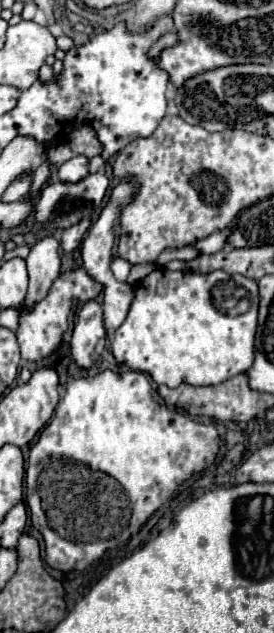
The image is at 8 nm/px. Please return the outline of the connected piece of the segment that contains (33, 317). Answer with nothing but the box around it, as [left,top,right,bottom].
[17,268,101,362]

